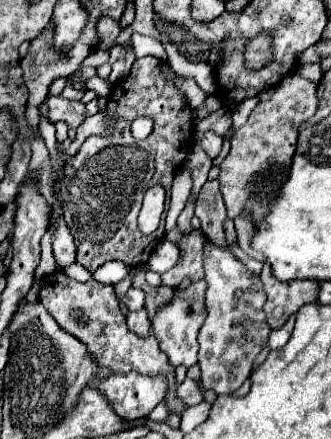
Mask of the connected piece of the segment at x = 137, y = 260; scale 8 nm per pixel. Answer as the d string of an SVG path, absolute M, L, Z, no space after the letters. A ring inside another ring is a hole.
M154 56L138 58L130 70L130 76L116 82L112 86L112 94L108 98L108 110L106 114L110 120L114 120L114 130L108 136L90 136L74 156L70 164L64 166L62 176L58 178L54 190L58 200L62 202L64 220L76 240L76 262L82 264L88 272L96 272L102 264L110 260L122 260L130 268L138 268L148 262L148 256L158 246L158 242L164 238L164 220L160 222L158 230L152 234L142 234L138 230L138 212L144 198L144 192L154 186L162 184L168 198L170 198L170 186L174 180L174 174L184 166L184 158L192 147L194 122L190 116L190 106L184 94L174 86L174 72L168 64L162 64ZM138 116L150 116L154 120L154 132L148 136L148 140L136 140L130 132L130 124Z

